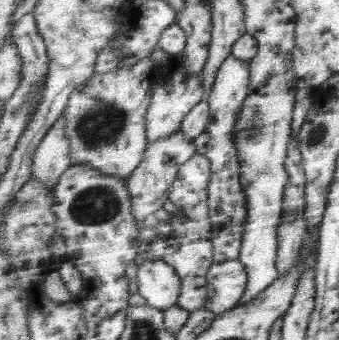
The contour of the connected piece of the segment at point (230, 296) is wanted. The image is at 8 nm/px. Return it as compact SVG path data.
M240 259L215 263L208 274L208 279L207 309L217 314L236 309L243 300L250 281L247 267Z

